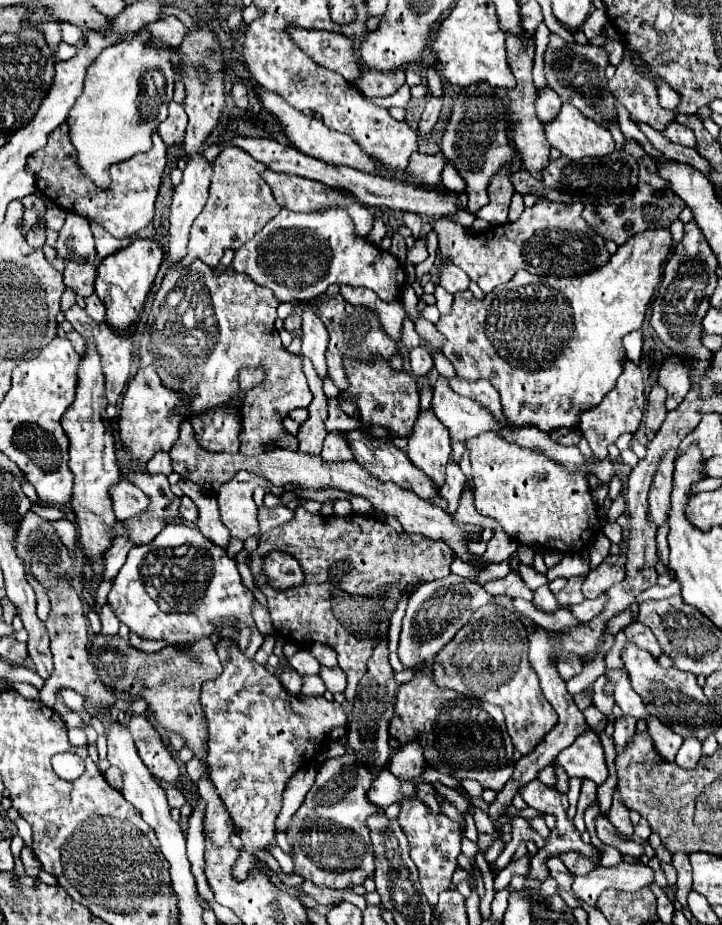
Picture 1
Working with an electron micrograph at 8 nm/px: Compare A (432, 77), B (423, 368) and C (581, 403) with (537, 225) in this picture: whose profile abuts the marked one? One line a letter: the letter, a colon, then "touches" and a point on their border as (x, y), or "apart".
A: apart
B: apart
C: touches (549, 274)

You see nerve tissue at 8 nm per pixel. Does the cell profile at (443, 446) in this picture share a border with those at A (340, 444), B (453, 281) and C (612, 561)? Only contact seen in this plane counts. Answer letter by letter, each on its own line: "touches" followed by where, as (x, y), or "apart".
A: apart
B: apart
C: apart

